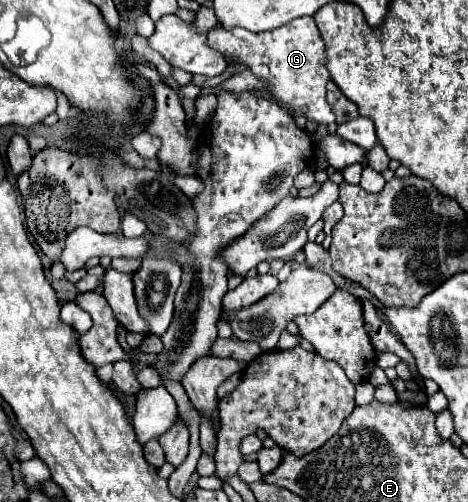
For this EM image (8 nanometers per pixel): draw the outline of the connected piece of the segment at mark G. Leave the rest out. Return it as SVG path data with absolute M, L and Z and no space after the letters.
M312 16L296 18L276 30L250 32L244 28L214 28L208 32L208 44L226 58L234 58L246 64L256 78L266 84L270 100L284 104L292 110L292 116L306 116L318 124L332 124L334 112L326 102L326 84L330 74L324 66L324 42Z

